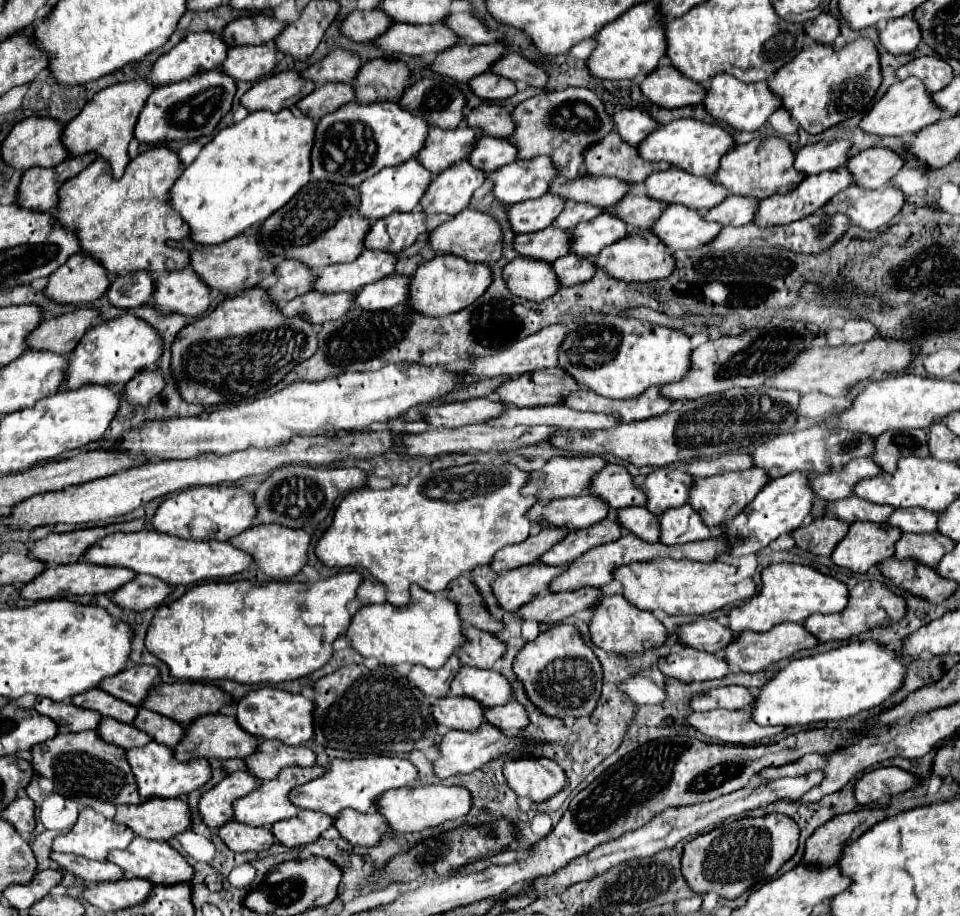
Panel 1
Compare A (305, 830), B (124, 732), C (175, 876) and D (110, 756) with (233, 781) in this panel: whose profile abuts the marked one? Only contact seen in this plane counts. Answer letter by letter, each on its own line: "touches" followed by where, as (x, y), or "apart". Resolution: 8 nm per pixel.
A: apart
B: apart
C: apart
D: apart

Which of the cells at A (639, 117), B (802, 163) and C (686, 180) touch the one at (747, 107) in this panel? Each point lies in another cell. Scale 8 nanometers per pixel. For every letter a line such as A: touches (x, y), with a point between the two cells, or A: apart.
A: apart
B: apart
C: apart

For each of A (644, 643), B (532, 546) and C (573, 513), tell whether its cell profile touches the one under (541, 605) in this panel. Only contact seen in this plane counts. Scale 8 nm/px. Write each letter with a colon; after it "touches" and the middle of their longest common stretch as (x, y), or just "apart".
A: touches (598, 601)
B: apart
C: apart

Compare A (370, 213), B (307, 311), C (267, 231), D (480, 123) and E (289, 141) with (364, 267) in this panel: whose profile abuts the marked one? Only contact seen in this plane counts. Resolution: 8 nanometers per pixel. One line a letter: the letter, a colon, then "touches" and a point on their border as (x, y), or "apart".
A: apart
B: touches (332, 292)
C: touches (341, 262)
D: apart
E: apart

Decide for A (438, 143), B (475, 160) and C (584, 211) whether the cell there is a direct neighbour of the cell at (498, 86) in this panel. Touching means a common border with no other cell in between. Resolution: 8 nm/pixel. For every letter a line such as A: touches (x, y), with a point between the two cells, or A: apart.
A: apart
B: apart
C: apart

